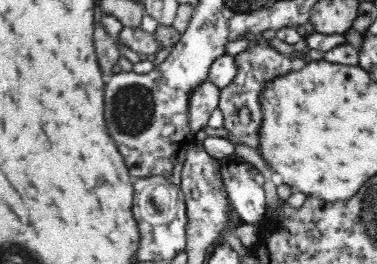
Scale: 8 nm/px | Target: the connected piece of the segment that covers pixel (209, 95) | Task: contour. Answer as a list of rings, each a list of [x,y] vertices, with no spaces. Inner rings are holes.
[[[209,80],[197,83],[187,93],[187,128],[195,134],[207,127],[209,117],[217,109],[220,100],[220,89]]]

